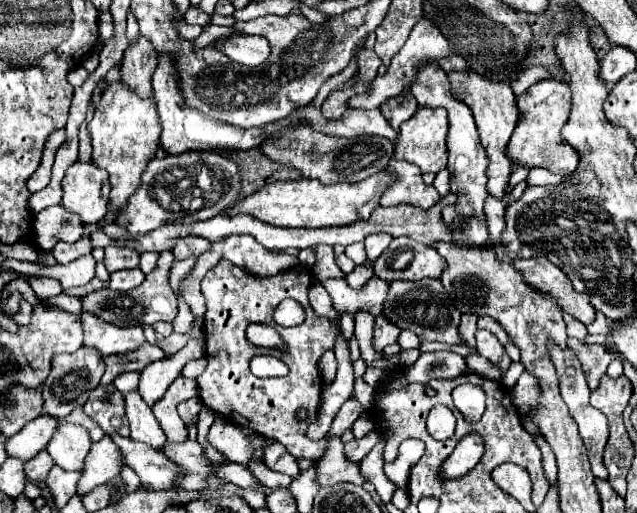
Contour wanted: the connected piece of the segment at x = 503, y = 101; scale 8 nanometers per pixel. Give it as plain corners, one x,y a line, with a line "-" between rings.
473,70
447,72
447,78
449,78
449,84
451,84
453,96
463,100
473,112
481,144
483,144
483,148
487,152
487,158
489,158
487,190
489,190
491,196
503,198
511,190
509,174
513,170
513,164
511,164
511,158
505,154
505,146
509,142
509,136
511,136
517,120
519,120
515,94
513,94
513,90
511,90
511,86
507,82
493,82
493,80
481,76
479,72
473,72

